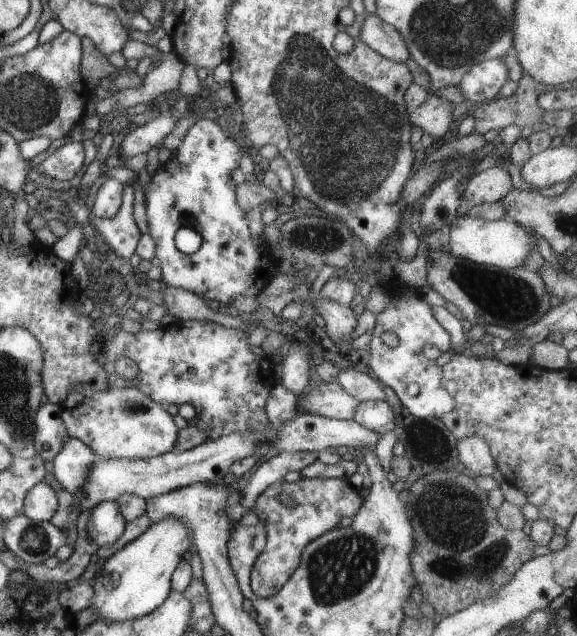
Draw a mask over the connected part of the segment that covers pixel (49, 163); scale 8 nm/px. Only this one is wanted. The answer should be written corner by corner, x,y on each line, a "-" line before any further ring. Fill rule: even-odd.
66,142
51,155
45,157
38,167
47,179
68,180
83,165
83,147
79,142

